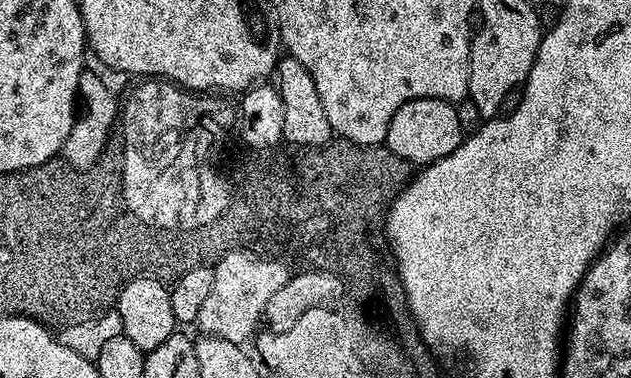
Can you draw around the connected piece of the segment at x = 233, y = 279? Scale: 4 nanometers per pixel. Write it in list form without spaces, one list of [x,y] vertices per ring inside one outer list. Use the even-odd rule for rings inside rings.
[[[246,249],[229,251],[213,266],[213,289],[197,316],[198,329],[204,335],[212,334],[221,340],[247,344],[256,337],[260,329],[259,321],[264,321],[273,295],[277,289],[286,284],[289,277],[288,263],[271,256],[258,258],[258,253]],[[256,329],[256,330],[255,330]],[[248,341],[248,342],[247,342]]]

